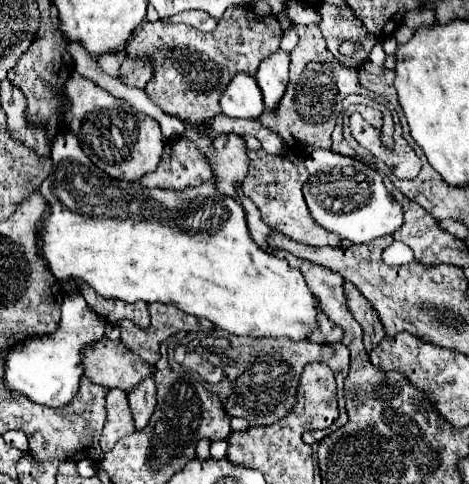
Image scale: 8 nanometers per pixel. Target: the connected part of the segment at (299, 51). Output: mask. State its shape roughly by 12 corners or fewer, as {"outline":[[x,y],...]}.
{"outline":[[296,26],[288,88],[258,122],[292,154],[330,150],[340,102],[368,94],[328,52]]}

